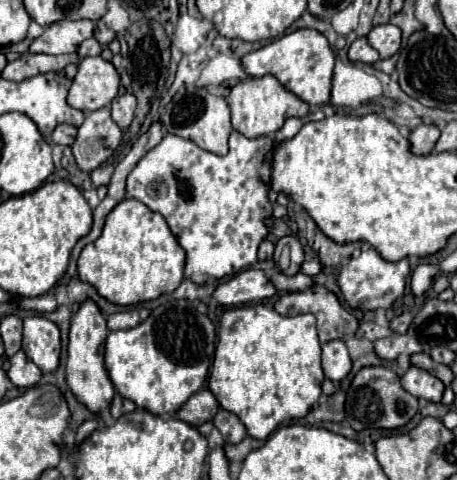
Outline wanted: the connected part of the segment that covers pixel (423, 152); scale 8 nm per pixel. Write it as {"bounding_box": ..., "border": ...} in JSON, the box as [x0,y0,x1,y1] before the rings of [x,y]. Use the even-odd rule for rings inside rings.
{"bounding_box":[410,124,440,156],"border":[[[420,124],[410,132],[410,150],[420,156],[428,156],[440,138],[440,130],[434,124]]]}

